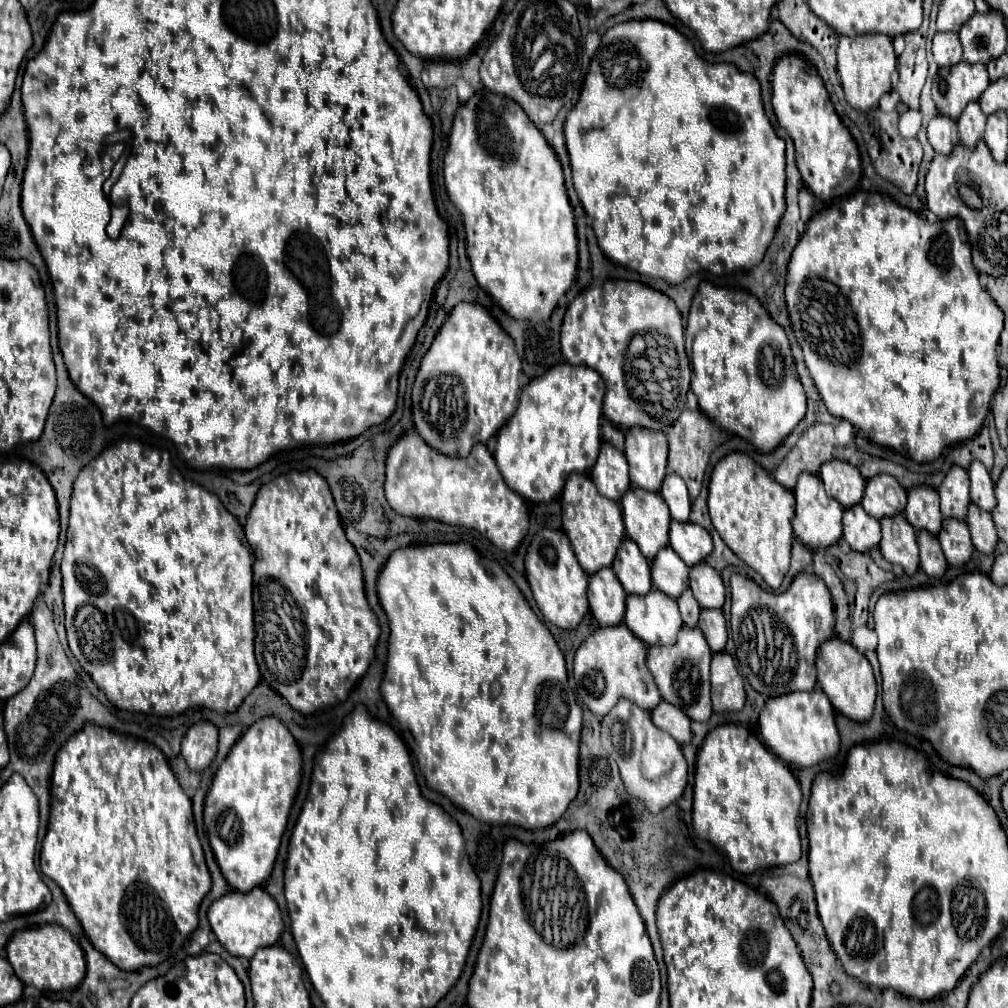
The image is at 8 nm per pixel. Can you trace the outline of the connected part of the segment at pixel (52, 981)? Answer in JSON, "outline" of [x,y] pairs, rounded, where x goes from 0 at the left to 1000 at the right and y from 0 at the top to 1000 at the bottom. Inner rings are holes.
{"outline":[[[41,918],[41,920],[17,924],[11,930],[11,934],[9,934],[5,943],[7,943],[7,951],[9,951],[11,959],[21,969],[21,973],[25,977],[35,977],[41,983],[68,983],[68,981],[74,981],[84,969],[84,947],[82,947],[82,941],[70,930],[70,926],[66,926],[66,922],[63,922],[61,918]]]}

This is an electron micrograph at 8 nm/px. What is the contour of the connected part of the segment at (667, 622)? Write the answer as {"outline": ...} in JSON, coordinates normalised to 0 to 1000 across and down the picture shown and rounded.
{"outline":[[[646,584],[638,592],[622,590],[620,620],[642,640],[668,640],[678,616],[672,596]]]}

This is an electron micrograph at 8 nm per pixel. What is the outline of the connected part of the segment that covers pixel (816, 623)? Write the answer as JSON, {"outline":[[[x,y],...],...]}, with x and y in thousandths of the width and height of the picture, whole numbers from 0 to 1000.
{"outline":[[[803,566],[793,568],[777,588],[763,588],[743,572],[725,570],[725,630],[735,668],[759,691],[805,686],[811,678],[809,652],[816,636],[826,630],[828,610],[818,576]]]}

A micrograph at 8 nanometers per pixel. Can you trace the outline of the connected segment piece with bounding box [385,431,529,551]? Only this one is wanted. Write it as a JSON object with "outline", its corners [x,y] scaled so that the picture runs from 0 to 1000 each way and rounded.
{"outline":[[[408,428],[392,438],[382,461],[382,493],[396,511],[471,525],[499,547],[511,547],[525,525],[521,495],[501,481],[481,441],[477,441],[477,463],[463,463],[459,455],[438,451]]]}

